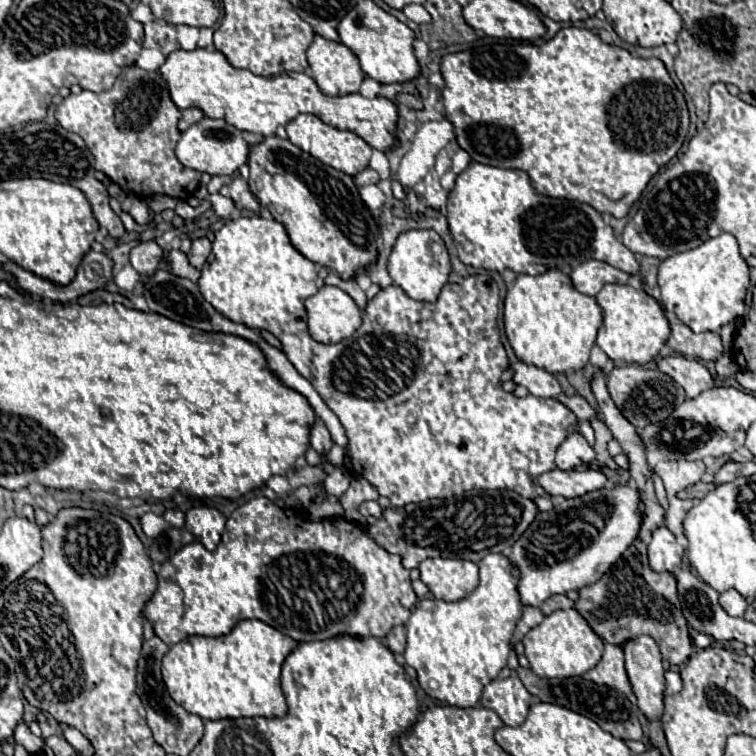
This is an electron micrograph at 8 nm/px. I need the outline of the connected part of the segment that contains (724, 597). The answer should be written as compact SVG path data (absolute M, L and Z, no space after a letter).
M726 590L720 594L720 606L730 616L744 616L746 612L746 600L736 590Z

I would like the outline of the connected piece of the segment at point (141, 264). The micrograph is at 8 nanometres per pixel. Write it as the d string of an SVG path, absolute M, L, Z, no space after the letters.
M148 240L148 242L140 242L138 246L132 248L130 262L132 262L132 266L134 266L136 272L152 276L158 270L162 254L164 254L162 248L154 240Z

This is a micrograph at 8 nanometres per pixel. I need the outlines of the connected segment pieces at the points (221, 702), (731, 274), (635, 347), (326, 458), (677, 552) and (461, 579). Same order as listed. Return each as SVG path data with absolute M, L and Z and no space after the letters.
M240 620L226 636L190 636L166 652L162 678L172 700L202 720L284 716L280 668L296 642L262 620Z
M720 234L694 250L668 256L658 268L662 304L694 332L718 332L724 324L742 316L746 310L744 298L748 286L748 264L740 256L738 242L732 234Z
M606 284L596 294L596 300L604 310L604 324L598 330L600 350L604 350L612 362L628 362L628 364L652 362L670 336L670 326L662 306L652 296L648 296L642 288L636 290L628 284L626 286Z
M333 444L332 448L328 451L328 454L320 455L322 463L330 463L333 466L343 466L344 450L337 444Z
M666 526L654 530L652 540L648 544L648 558L650 558L650 566L656 572L664 572L664 570L672 572L680 564L682 554L684 548L676 542L674 534Z
M428 558L422 560L420 580L428 586L434 598L454 602L466 598L478 586L478 566L458 558Z

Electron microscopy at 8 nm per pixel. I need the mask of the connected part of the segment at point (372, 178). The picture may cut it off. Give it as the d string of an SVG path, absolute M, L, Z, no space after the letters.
M364 168L362 172L358 172L358 174L354 176L354 180L356 180L358 186L364 186L364 184L376 184L376 182L380 180L380 176L378 176L378 172L374 172L372 168Z

